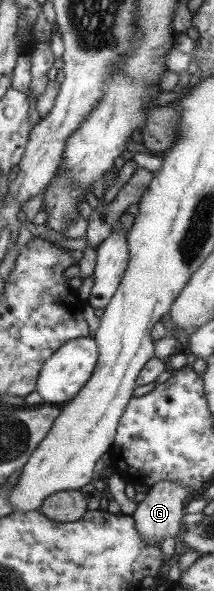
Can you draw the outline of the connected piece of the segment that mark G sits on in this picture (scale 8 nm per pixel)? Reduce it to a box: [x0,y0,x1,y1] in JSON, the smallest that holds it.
[131,481,190,547]

